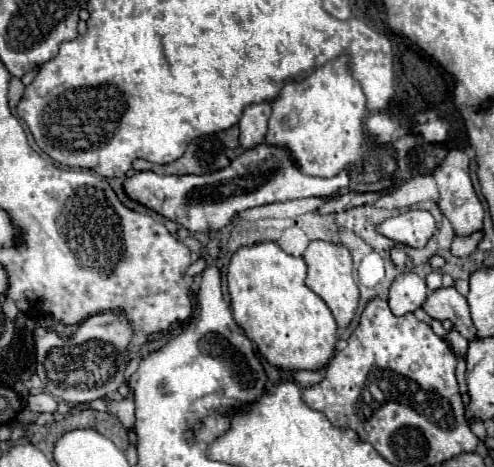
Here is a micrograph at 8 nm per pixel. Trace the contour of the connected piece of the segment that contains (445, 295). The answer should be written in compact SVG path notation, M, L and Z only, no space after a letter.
M440 287L436 291L432 291L422 309L432 317L432 319L450 319L454 323L454 327L460 331L460 334L466 339L476 335L474 327L472 327L472 319L470 319L470 309L466 303L466 297L462 297L454 287Z

